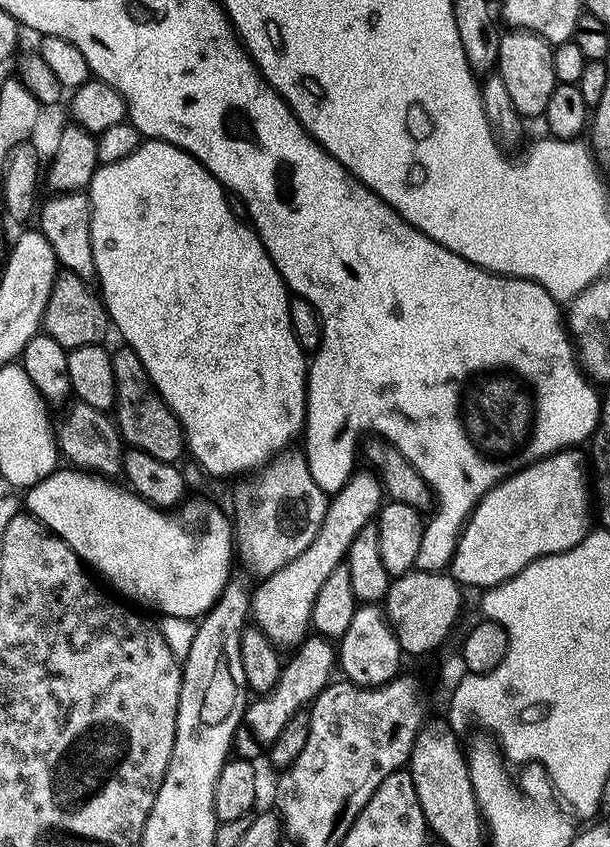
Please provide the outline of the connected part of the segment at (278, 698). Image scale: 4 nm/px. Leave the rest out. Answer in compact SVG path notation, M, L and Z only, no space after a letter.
M315 634L309 635L301 644L297 644L289 656L292 657L283 661L277 684L268 693L257 695L244 711L244 716L232 740L235 755L241 760L259 761L259 756L263 757L282 733L286 722L296 712L311 705L316 695L330 683L333 679L332 667L334 670L338 664L337 649L333 641L327 636Z

